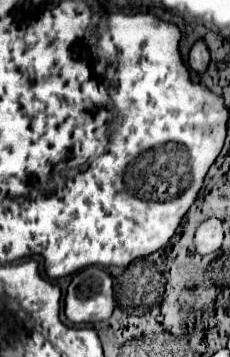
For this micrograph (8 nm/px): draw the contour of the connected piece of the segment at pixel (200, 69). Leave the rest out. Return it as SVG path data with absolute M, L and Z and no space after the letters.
M196 41L190 55L188 55L188 63L190 63L190 69L196 71L198 75L202 75L206 69L208 69L208 63L210 63L210 53L206 49L206 43L204 41Z

